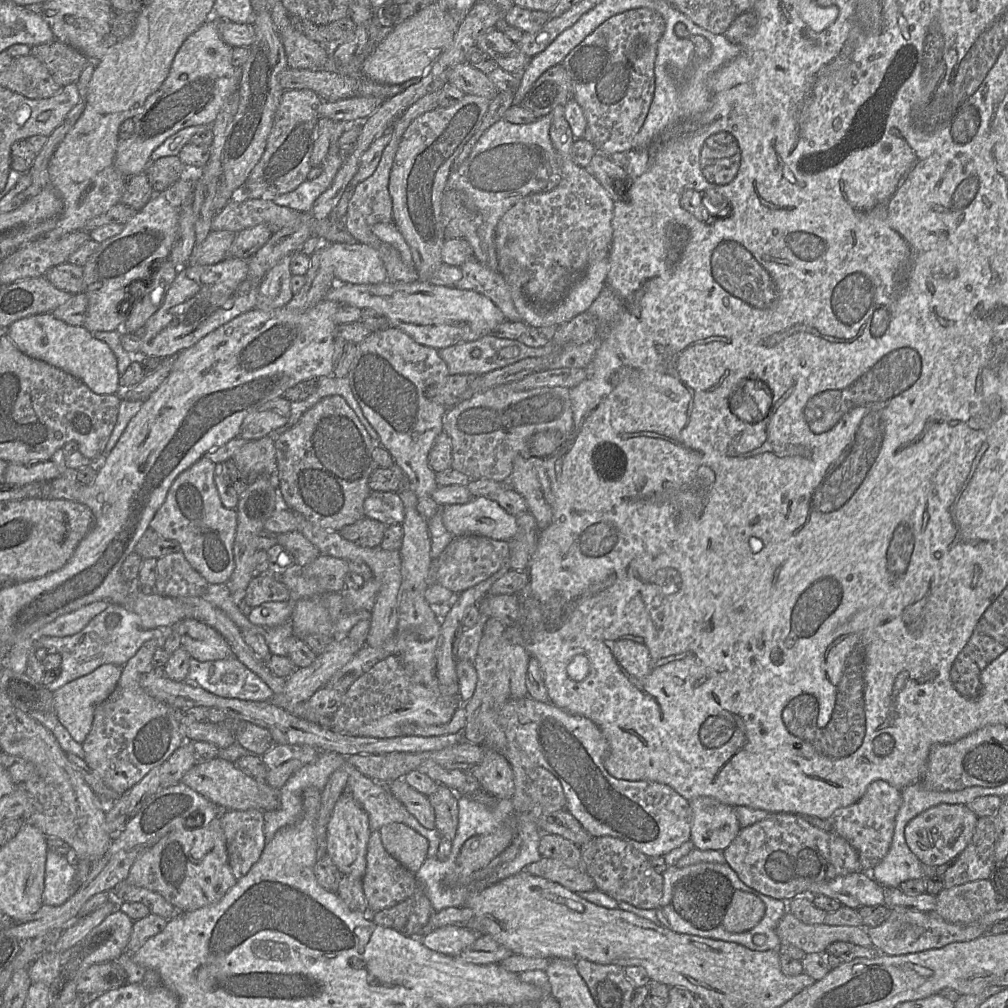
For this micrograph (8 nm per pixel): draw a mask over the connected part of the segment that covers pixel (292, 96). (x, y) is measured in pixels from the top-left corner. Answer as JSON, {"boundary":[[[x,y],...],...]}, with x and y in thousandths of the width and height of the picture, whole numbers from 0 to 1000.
{"boundary":[[[307,88],[285,89],[279,95],[263,149],[238,190],[245,197],[268,197],[294,188],[306,176],[314,131],[315,107],[320,99]]]}

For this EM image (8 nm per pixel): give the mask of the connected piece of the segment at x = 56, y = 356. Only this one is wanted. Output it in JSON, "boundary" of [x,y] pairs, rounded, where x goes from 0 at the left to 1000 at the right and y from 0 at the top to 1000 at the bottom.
{"boundary":[[[51,311],[32,313],[15,318],[6,326],[14,342],[25,352],[44,358],[81,378],[98,392],[118,391],[119,372],[109,344],[95,336],[83,323],[70,323]]]}

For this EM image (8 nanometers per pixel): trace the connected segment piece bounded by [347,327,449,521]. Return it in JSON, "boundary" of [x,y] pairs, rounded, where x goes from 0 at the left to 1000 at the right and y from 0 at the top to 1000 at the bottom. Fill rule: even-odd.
{"boundary":[[[392,324],[369,329],[354,341],[354,350],[344,372],[349,390],[361,413],[374,428],[378,442],[389,451],[391,459],[402,470],[407,484],[414,492],[414,506],[424,517],[436,503],[429,494],[429,489],[435,481],[433,469],[426,461],[426,449],[433,434],[440,428],[440,414],[444,405],[424,395],[422,387],[428,382],[440,379],[444,372],[444,364],[436,352],[436,347],[414,340]]]}

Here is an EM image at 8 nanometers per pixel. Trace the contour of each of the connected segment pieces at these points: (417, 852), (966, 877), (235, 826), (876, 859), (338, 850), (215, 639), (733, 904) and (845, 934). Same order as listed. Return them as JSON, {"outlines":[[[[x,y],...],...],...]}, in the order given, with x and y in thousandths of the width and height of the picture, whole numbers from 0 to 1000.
{"outlines":[[[[388,816],[375,825],[383,844],[409,866],[412,867],[425,851],[425,833],[406,819]]],[[[970,811],[965,830],[959,840],[936,867],[938,881],[981,872],[987,859],[988,825],[983,811]]],[[[223,804],[217,810],[233,871],[239,872],[257,853],[264,837],[262,806],[259,804]]],[[[879,775],[865,776],[847,798],[831,803],[824,811],[826,824],[851,846],[855,865],[863,865],[881,846],[888,822],[888,812],[895,797],[894,785]]],[[[341,785],[334,794],[324,818],[324,847],[339,867],[360,871],[363,863],[363,846],[369,822],[358,799]]],[[[191,613],[175,619],[180,641],[196,656],[214,656],[231,650],[222,632],[207,620]]],[[[729,883],[716,918],[724,926],[737,926],[748,921],[759,908],[759,897],[751,889]]],[[[784,905],[774,912],[770,927],[775,938],[787,938],[800,946],[817,945],[827,935],[842,935],[851,938],[866,939],[857,920],[824,919],[818,916],[802,918]]]]}

